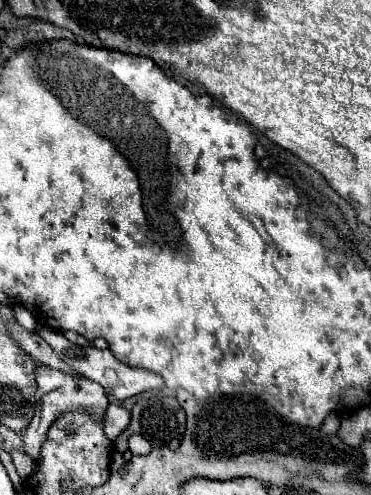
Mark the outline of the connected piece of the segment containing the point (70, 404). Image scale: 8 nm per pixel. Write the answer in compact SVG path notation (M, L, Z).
M39 366L37 370L37 390L51 390L51 392L45 392L37 398L37 406L35 406L35 416L31 420L31 424L27 426L27 430L23 432L23 452L27 456L31 456L33 460L39 458L39 450L41 450L41 444L47 436L47 430L49 426L55 422L55 418L59 418L65 410L87 410L91 412L93 416L97 418L103 418L105 416L105 410L107 410L107 396L105 396L105 390L87 380L87 378L81 378L81 376L71 376L71 374L63 374L59 370L53 370L49 366Z

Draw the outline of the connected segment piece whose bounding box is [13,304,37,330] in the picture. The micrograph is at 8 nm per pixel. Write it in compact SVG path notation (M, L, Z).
M17 304L13 310L15 310L15 318L19 320L19 324L21 324L25 330L35 330L35 326L37 326L37 324L35 324L35 318L33 318L21 304Z

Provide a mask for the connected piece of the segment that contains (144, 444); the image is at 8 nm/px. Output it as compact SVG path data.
M133 434L133 436L129 438L129 450L131 450L133 454L147 454L147 452L151 450L151 444L149 444L143 436Z

